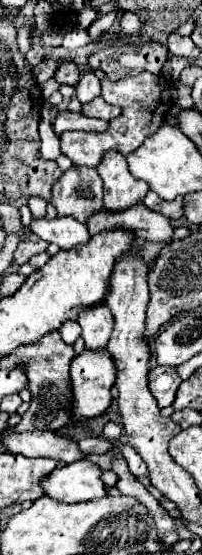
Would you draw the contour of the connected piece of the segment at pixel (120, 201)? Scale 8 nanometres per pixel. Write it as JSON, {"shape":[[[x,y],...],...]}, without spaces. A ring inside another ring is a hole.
{"shape":[[[115,151],[105,155],[97,171],[103,179],[103,207],[107,211],[125,211],[127,207],[141,203],[149,191],[149,185],[145,181],[139,181],[129,173],[127,159]]]}

